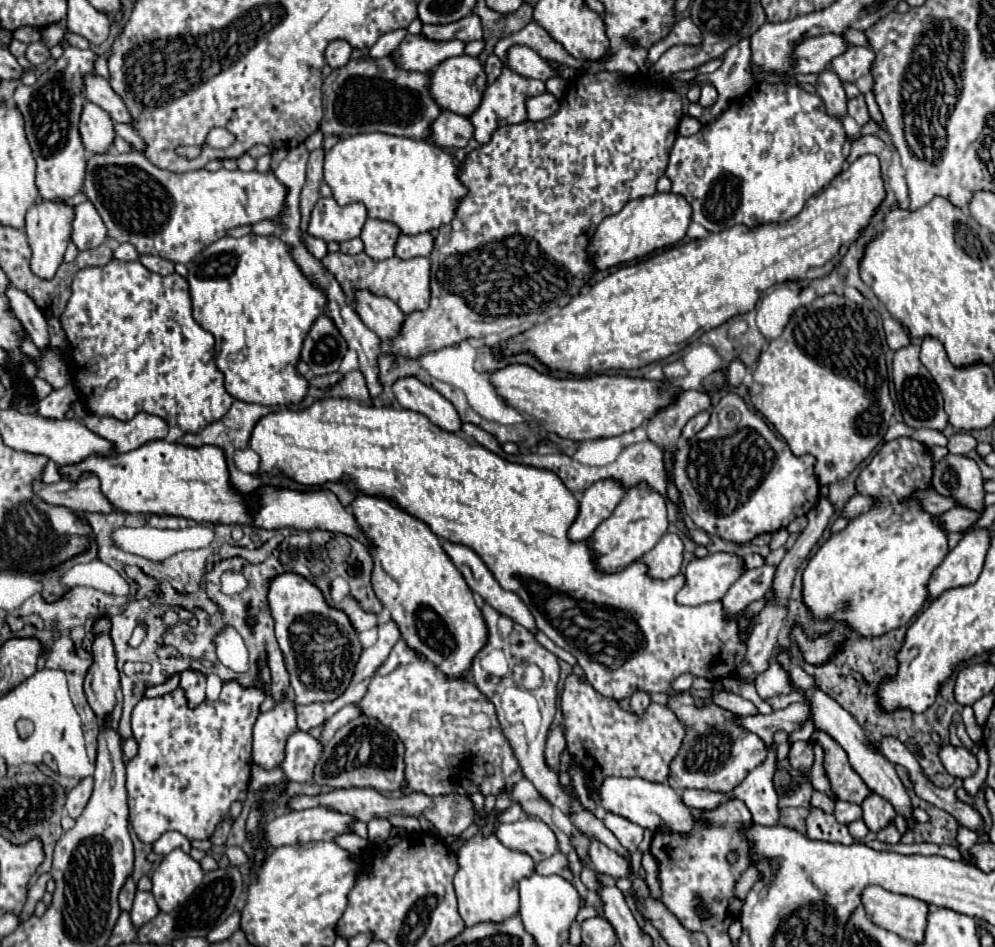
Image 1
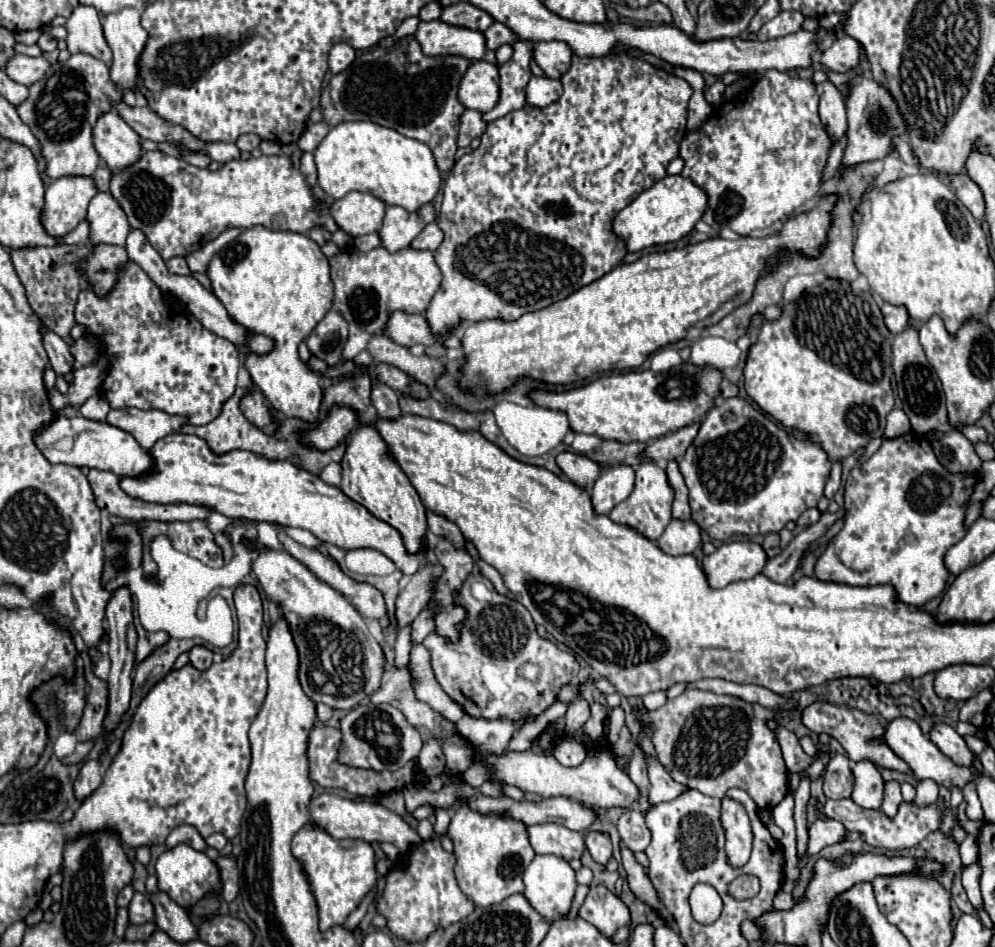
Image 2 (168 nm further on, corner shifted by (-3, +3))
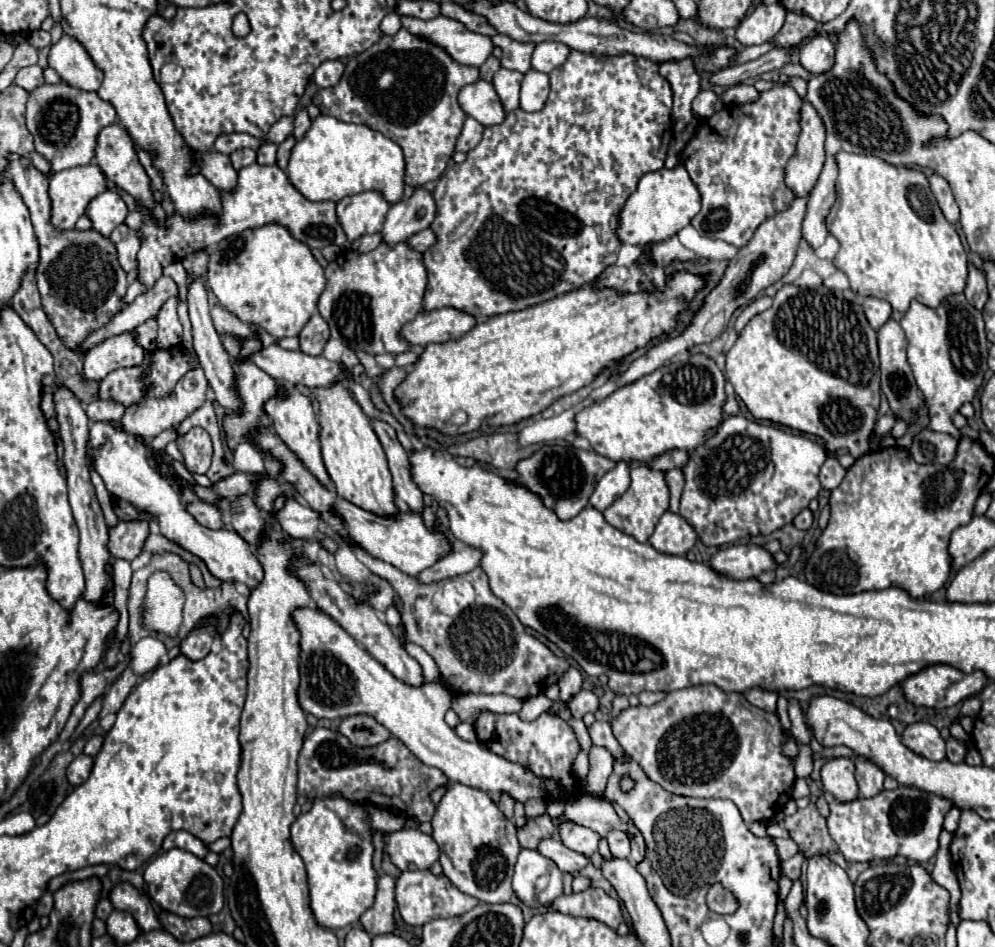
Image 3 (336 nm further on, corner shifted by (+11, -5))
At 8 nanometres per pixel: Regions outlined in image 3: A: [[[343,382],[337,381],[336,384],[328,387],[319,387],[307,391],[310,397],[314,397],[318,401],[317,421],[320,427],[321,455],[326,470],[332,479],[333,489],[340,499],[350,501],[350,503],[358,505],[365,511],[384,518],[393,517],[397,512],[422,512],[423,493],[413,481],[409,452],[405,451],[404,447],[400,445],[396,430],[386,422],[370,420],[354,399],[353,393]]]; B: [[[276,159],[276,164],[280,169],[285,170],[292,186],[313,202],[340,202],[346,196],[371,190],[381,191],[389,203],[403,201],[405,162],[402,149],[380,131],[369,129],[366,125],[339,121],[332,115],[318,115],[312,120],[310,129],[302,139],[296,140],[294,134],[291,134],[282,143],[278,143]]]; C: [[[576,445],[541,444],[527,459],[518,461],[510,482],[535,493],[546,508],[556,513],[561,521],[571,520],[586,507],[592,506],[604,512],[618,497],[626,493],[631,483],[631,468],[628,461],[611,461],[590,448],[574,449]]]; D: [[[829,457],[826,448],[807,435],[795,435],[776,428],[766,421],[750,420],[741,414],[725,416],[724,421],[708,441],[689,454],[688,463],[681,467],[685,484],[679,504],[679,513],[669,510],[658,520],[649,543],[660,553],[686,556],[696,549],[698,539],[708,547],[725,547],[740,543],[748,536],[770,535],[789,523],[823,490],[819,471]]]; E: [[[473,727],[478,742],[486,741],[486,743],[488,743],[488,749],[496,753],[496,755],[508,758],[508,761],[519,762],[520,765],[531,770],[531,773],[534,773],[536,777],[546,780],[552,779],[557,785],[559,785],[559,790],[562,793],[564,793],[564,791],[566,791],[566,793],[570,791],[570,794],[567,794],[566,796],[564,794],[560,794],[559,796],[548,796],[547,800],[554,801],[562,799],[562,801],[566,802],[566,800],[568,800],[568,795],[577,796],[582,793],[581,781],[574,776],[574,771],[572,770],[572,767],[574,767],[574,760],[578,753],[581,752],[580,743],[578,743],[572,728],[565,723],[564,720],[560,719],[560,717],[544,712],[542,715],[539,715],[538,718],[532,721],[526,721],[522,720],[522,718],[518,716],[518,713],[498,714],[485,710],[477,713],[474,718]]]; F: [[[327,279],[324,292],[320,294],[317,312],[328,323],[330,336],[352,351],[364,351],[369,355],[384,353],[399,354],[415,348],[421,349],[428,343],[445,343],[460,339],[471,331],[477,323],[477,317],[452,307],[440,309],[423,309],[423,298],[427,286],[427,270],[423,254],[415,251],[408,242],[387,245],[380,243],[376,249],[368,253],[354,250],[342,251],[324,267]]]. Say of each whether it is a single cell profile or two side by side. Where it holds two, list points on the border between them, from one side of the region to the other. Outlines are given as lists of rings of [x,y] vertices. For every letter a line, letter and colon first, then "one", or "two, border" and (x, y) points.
A: two, border (371, 420), (370, 424), (387, 460), (392, 479), (394, 504), (399, 511)
B: two, border (296, 140), (290, 149), (285, 170)
C: two, border (615, 462), (596, 482), (588, 499), (589, 505)
D: two, border (678, 514), (692, 527), (699, 538)
E: one
F: two, border (423, 309), (400, 330), (400, 333), (415, 347)

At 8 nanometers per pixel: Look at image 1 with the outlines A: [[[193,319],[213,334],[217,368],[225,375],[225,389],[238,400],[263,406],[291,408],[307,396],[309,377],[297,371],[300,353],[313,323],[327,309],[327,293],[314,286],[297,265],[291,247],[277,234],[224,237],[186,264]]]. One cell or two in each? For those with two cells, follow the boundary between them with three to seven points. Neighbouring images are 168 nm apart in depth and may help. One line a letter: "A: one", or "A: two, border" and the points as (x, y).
A: one

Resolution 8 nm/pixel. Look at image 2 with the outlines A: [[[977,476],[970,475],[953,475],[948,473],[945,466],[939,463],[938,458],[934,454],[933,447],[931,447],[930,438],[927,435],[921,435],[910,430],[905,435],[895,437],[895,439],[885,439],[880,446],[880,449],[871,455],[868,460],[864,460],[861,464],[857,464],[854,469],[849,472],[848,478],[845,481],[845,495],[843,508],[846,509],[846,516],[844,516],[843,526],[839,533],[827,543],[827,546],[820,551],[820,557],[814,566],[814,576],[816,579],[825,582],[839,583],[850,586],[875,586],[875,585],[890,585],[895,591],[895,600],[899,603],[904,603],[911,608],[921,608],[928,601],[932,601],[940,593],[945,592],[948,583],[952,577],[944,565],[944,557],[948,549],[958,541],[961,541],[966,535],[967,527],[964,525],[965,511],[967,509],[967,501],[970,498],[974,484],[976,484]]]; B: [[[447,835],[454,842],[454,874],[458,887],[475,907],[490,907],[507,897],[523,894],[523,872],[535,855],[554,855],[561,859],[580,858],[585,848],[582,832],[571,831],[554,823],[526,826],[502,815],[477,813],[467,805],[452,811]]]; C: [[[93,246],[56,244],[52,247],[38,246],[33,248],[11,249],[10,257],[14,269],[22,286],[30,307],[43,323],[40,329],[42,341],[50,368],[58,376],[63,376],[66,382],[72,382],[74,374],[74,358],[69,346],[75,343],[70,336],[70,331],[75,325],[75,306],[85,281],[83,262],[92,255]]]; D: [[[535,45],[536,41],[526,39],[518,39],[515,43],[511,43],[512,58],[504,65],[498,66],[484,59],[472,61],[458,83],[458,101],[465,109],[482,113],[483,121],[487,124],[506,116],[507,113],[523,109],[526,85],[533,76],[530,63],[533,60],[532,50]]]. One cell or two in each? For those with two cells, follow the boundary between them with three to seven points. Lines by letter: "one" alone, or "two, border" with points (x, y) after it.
A: one
B: two, border (527, 826), (525, 828), (526, 834), (531, 848), (537, 854)
C: two, border (43, 326), (45, 325), (53, 330), (68, 346)
D: two, border (499, 66), (497, 100), (494, 106), (482, 114)

